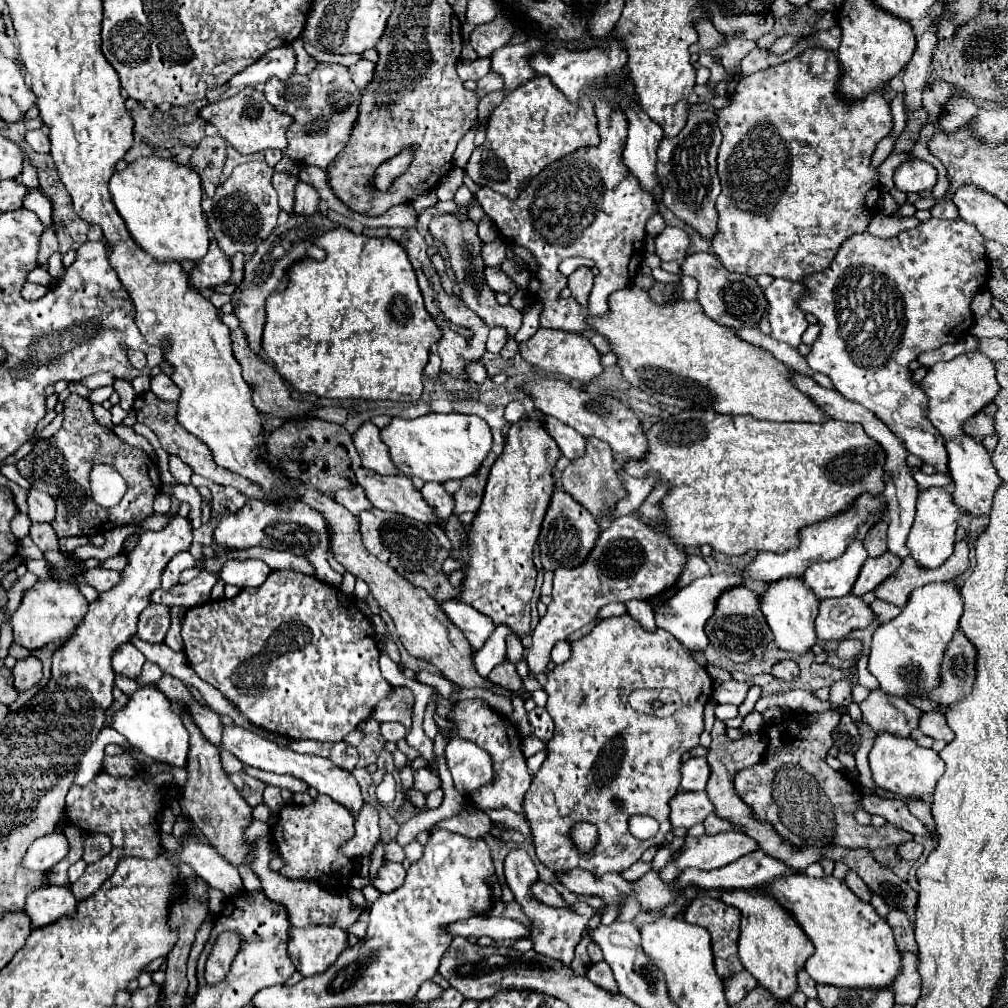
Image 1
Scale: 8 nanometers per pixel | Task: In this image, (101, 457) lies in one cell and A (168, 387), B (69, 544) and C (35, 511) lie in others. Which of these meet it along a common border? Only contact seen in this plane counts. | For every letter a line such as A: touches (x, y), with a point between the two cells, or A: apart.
A: apart
B: touches (73, 535)
C: touches (52, 499)

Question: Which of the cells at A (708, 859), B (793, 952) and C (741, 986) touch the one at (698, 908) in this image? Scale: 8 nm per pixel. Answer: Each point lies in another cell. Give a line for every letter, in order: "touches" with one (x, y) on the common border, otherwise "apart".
A: apart
B: touches (739, 930)
C: touches (733, 973)

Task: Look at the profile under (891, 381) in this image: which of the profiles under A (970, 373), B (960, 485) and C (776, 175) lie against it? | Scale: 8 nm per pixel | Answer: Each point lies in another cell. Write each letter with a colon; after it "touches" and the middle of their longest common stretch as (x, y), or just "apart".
A: touches (927, 415)
B: touches (947, 457)
C: touches (835, 255)

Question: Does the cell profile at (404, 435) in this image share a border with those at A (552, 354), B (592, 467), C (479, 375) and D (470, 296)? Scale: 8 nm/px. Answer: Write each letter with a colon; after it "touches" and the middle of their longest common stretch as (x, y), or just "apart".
A: apart
B: apart
C: apart
D: apart

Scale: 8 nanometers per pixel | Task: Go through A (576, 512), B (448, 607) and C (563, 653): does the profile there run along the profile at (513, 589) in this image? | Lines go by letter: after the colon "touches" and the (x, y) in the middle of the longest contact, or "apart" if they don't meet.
A: touches (545, 513)
B: touches (477, 610)
C: apart

